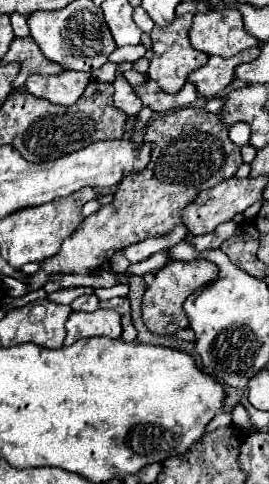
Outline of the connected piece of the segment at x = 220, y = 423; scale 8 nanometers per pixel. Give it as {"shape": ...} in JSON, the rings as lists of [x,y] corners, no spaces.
{"shape":[[[218,412],[215,417],[207,425],[205,433],[209,433],[218,428],[228,427],[232,424],[232,416],[230,412]]]}

